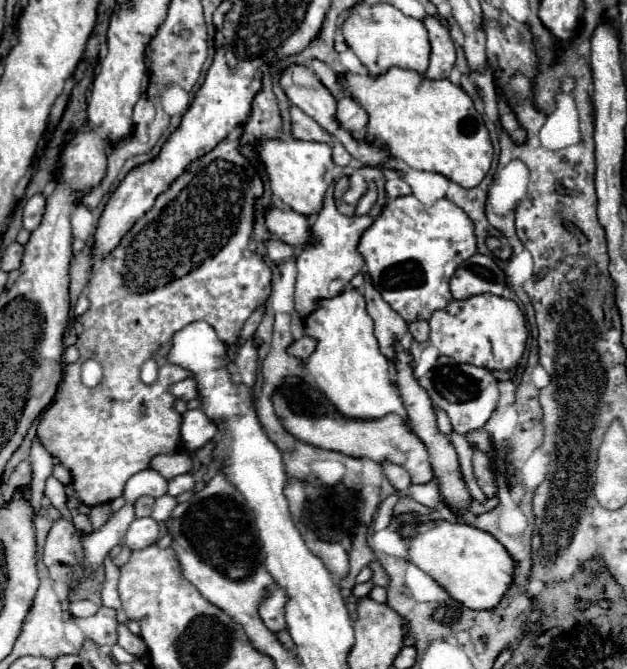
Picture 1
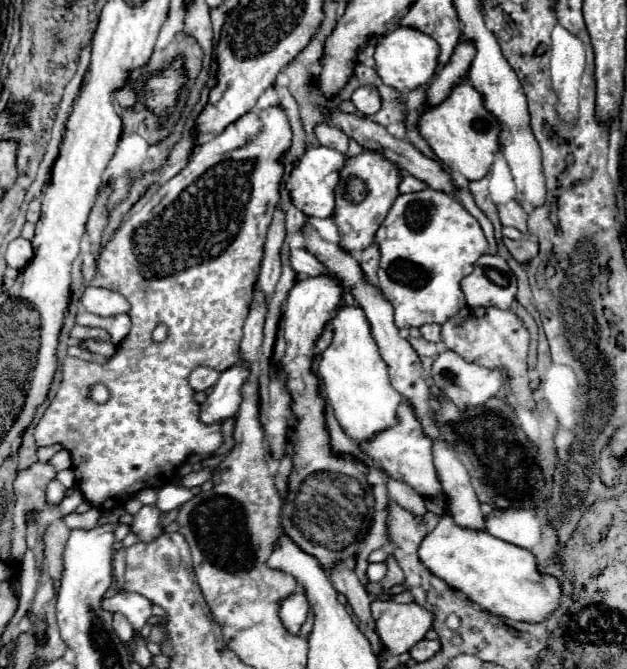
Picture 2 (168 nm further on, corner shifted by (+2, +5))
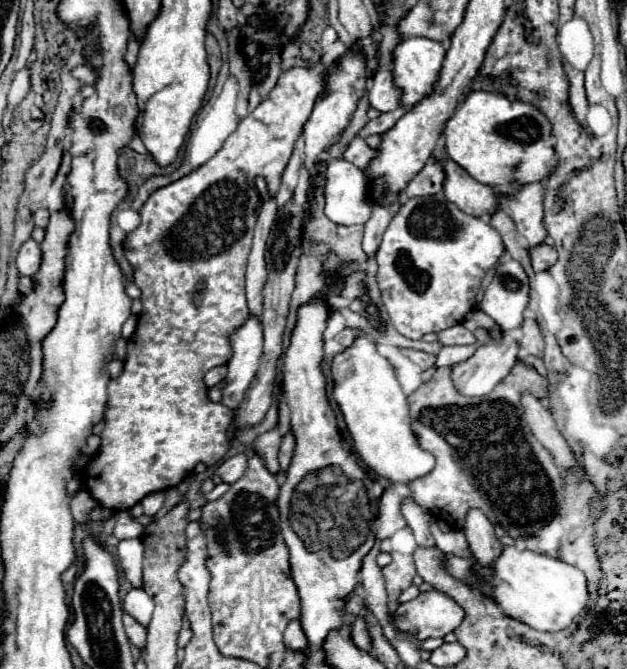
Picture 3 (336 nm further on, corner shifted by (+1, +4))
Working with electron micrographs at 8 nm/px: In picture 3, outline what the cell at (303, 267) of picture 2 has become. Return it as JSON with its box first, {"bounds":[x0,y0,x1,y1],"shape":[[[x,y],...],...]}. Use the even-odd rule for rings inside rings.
{"bounds":[339,271,365,301],"shape":[[[355,271],[355,273],[349,275],[349,277],[343,277],[343,279],[341,279],[339,295],[345,297],[345,299],[349,299],[349,301],[365,295],[365,289],[361,287],[363,281],[365,281],[365,273],[361,273],[361,271]]]}

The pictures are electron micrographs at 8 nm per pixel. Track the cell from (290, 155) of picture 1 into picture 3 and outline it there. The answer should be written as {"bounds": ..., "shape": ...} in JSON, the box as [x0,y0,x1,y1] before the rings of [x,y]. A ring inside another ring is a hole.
{"bounds":[325,159,373,225],"shape":[[[345,159],[327,161],[325,215],[339,225],[359,225],[371,215],[373,201],[367,197],[369,181],[363,169]]]}

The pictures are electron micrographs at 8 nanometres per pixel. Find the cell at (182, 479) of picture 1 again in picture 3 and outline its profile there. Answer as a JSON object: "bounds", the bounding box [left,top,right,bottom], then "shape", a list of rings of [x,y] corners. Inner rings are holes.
{"bounds":[217,455,247,483],"shape":[[[235,455],[235,457],[229,457],[225,459],[219,467],[217,467],[217,475],[223,479],[223,483],[235,483],[243,471],[245,471],[245,465],[247,465],[247,455]]]}

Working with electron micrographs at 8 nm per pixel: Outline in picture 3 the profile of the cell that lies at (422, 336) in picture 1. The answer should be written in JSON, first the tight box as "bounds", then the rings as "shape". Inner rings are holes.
{"bounds":[437,325,477,345],"shape":[[[463,325],[443,329],[437,333],[437,337],[439,337],[441,345],[469,345],[469,343],[477,341],[475,335],[471,331],[467,331]]]}

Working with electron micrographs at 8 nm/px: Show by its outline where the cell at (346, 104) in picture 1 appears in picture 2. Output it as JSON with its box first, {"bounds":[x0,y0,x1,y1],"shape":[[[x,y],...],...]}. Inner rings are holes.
{"bounds":[352,86,382,116],"shape":[[[360,86],[354,94],[352,94],[352,102],[354,106],[364,114],[364,116],[370,116],[370,114],[376,114],[382,106],[382,98],[378,94],[378,90],[374,86]]]}

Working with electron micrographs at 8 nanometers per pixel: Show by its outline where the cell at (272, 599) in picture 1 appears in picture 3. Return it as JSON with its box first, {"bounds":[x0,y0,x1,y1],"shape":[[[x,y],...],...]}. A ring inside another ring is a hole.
{"bounds":[285,619,307,651],"shape":[[[291,619],[289,621],[289,625],[285,629],[285,645],[289,649],[297,649],[297,651],[307,649],[307,637],[303,633],[303,627],[301,627],[299,619]]]}

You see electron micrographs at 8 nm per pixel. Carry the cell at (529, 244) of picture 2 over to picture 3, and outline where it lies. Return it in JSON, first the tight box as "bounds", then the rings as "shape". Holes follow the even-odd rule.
{"bounds":[527,243,557,271],"shape":[[[539,243],[535,247],[529,247],[527,251],[529,251],[529,259],[535,271],[545,271],[557,261],[557,251],[549,247],[547,243]]]}

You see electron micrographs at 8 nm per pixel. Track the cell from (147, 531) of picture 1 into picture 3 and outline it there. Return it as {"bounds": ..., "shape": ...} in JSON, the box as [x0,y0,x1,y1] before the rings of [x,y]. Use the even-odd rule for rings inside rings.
{"bounds":[141,491,165,517],"shape":[[[163,491],[149,493],[149,497],[145,497],[145,499],[141,501],[141,505],[143,505],[143,515],[155,517],[157,511],[163,507],[163,501],[165,501],[165,493],[163,493]]]}

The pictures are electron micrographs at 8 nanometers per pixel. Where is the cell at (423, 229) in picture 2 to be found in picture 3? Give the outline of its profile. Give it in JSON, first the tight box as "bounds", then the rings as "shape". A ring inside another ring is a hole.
{"bounds":[375,193,503,339],"shape":[[[441,193],[407,199],[391,219],[375,257],[379,263],[377,283],[381,289],[383,313],[391,325],[409,339],[421,339],[425,333],[437,333],[441,329],[453,327],[463,321],[467,311],[475,309],[481,281],[503,253],[503,241],[489,223],[463,213],[457,209],[457,205],[445,201]]]}

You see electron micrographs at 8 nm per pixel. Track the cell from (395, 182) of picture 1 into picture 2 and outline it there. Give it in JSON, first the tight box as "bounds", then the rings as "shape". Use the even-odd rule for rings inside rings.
{"bounds":[400,174,426,194],"shape":[[[404,174],[402,184],[400,184],[400,194],[408,194],[408,192],[420,192],[424,190],[426,184],[422,180],[416,180],[412,174]]]}

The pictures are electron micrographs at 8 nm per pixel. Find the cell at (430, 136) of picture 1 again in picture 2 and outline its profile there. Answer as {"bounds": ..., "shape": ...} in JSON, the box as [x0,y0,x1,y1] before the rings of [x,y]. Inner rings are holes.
{"bounds":[418,82,500,180],"shape":[[[468,82],[458,84],[440,106],[424,106],[424,110],[420,112],[418,130],[432,146],[438,160],[442,160],[450,170],[460,172],[468,180],[482,180],[488,174],[496,152],[500,150],[498,120],[484,108],[484,96]]]}

